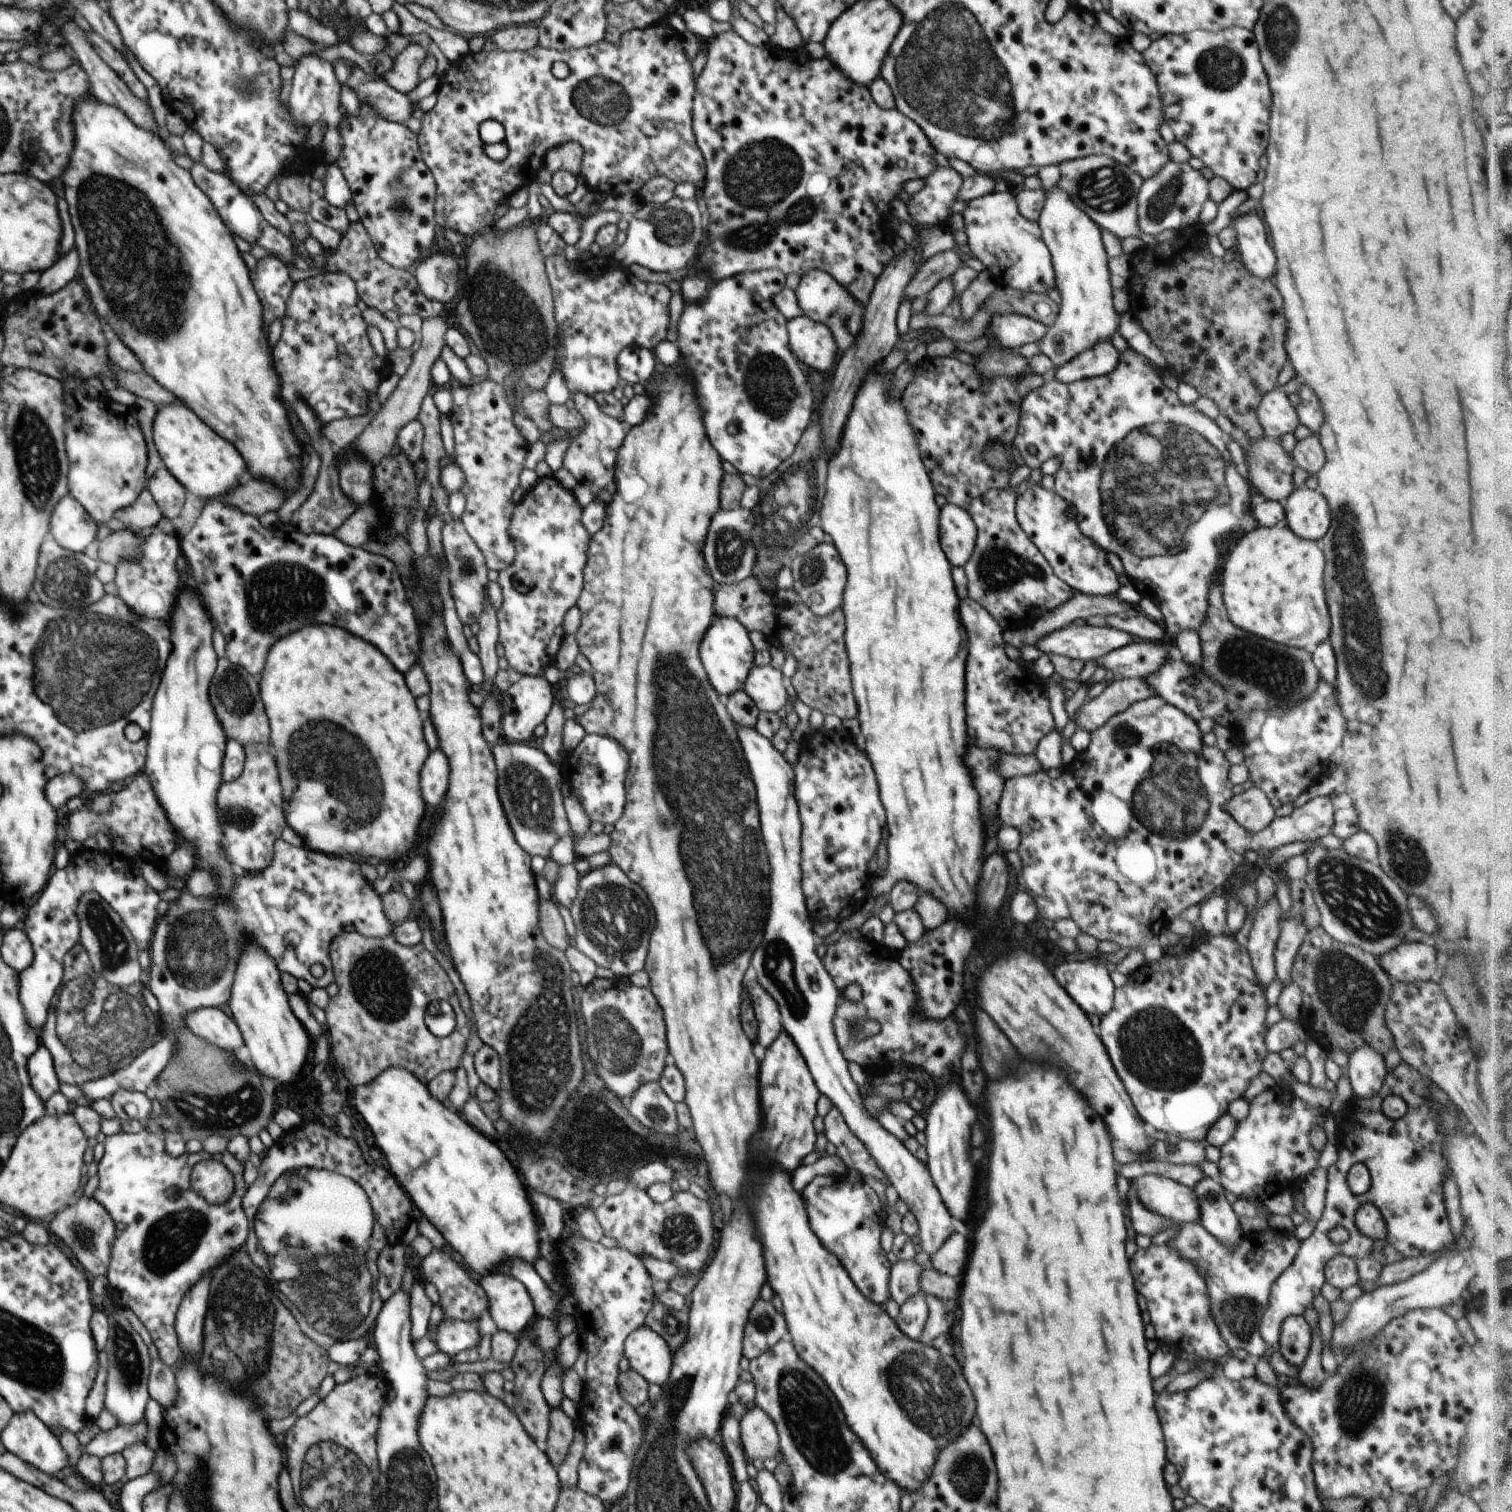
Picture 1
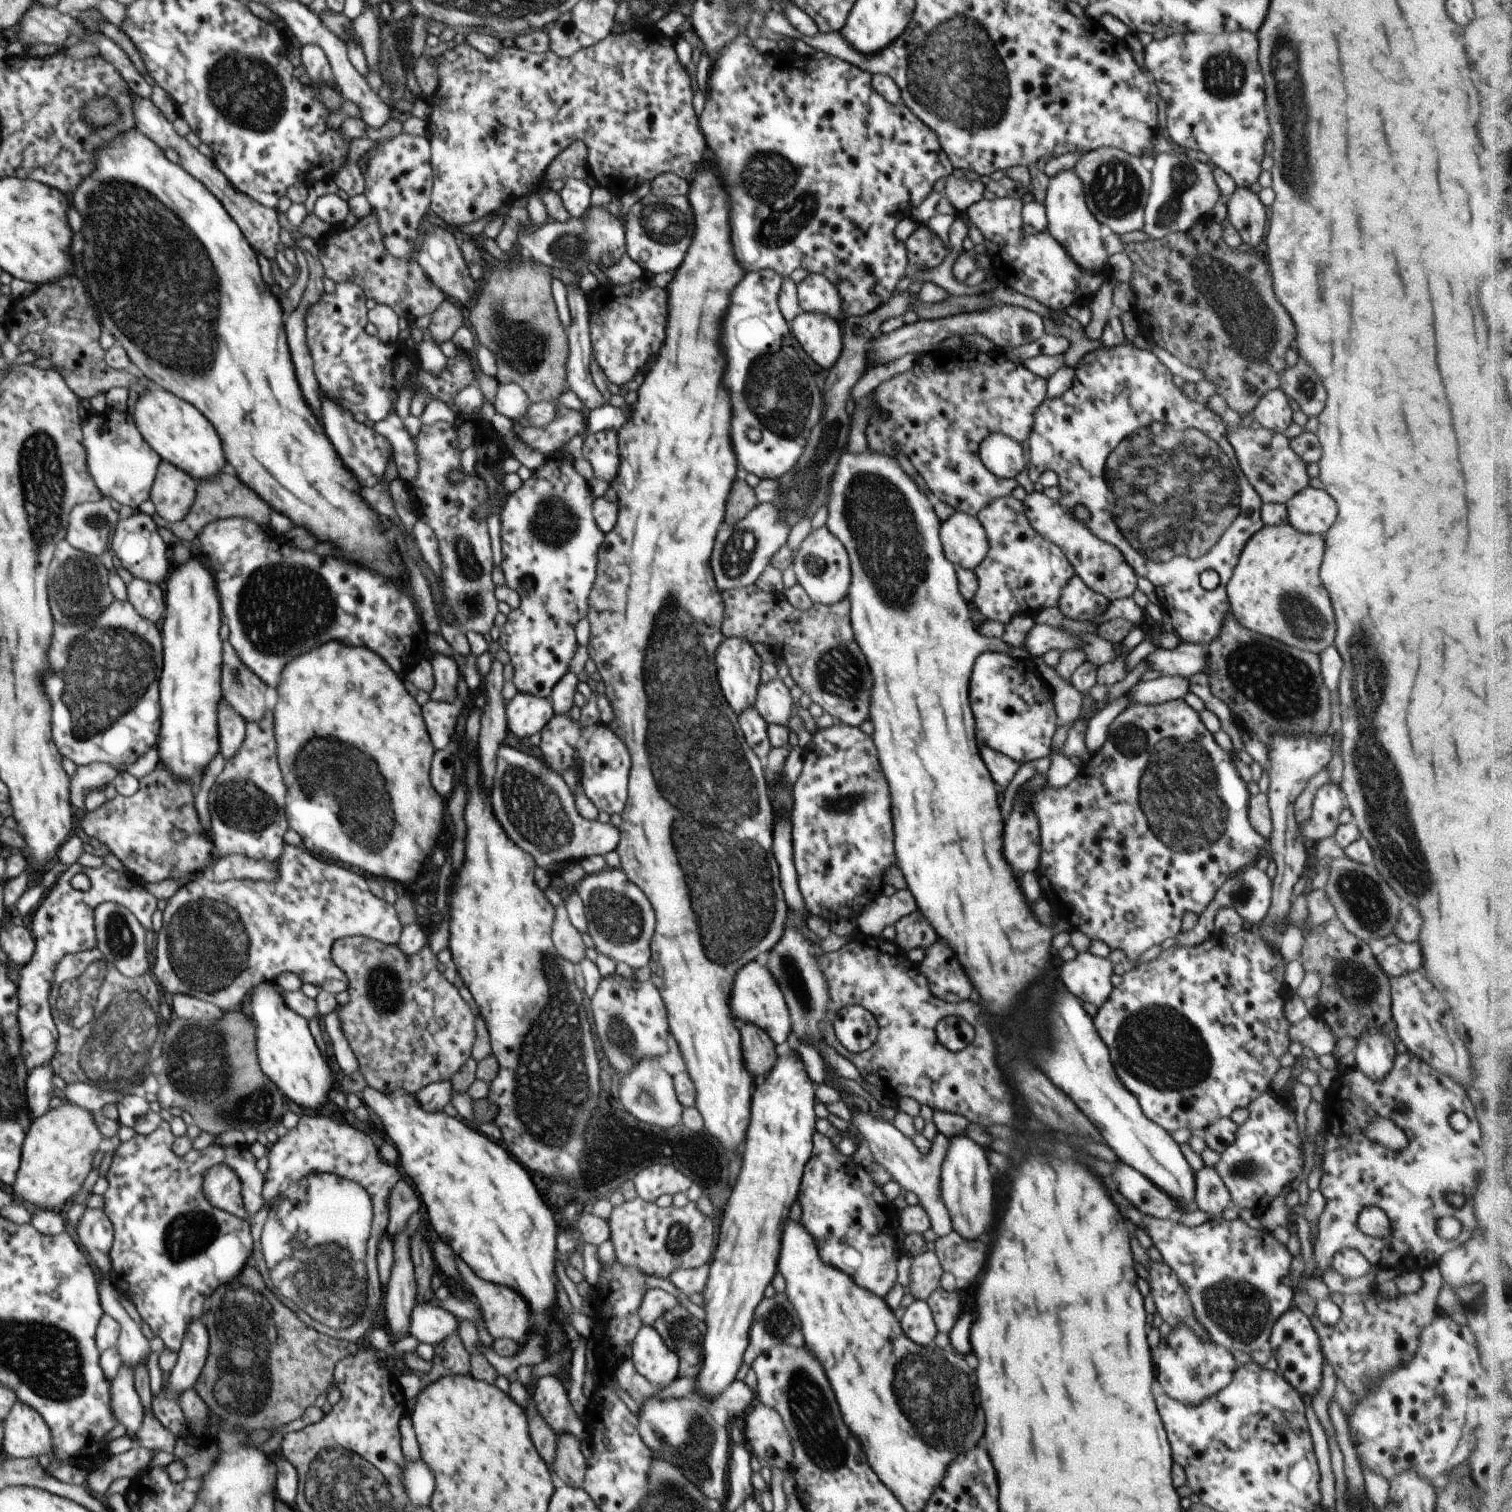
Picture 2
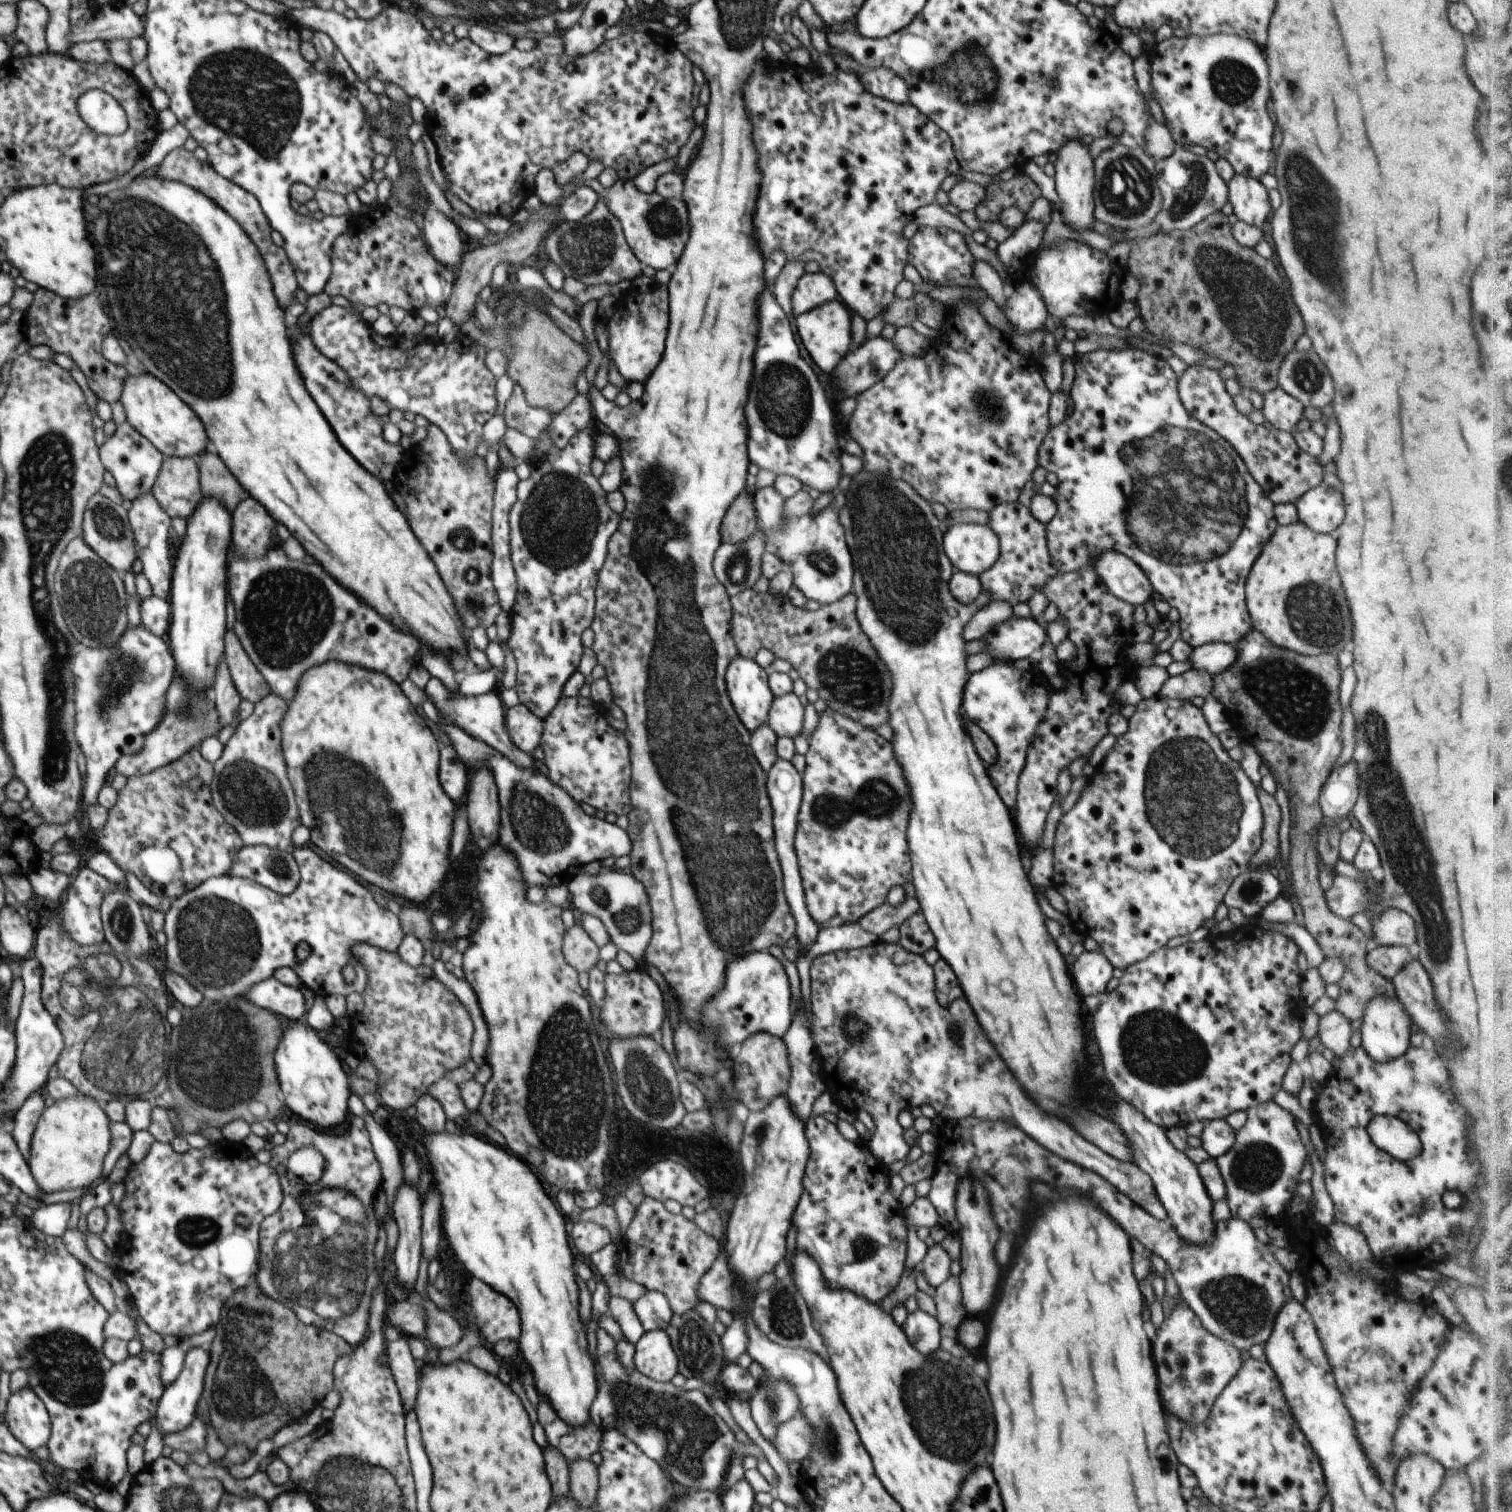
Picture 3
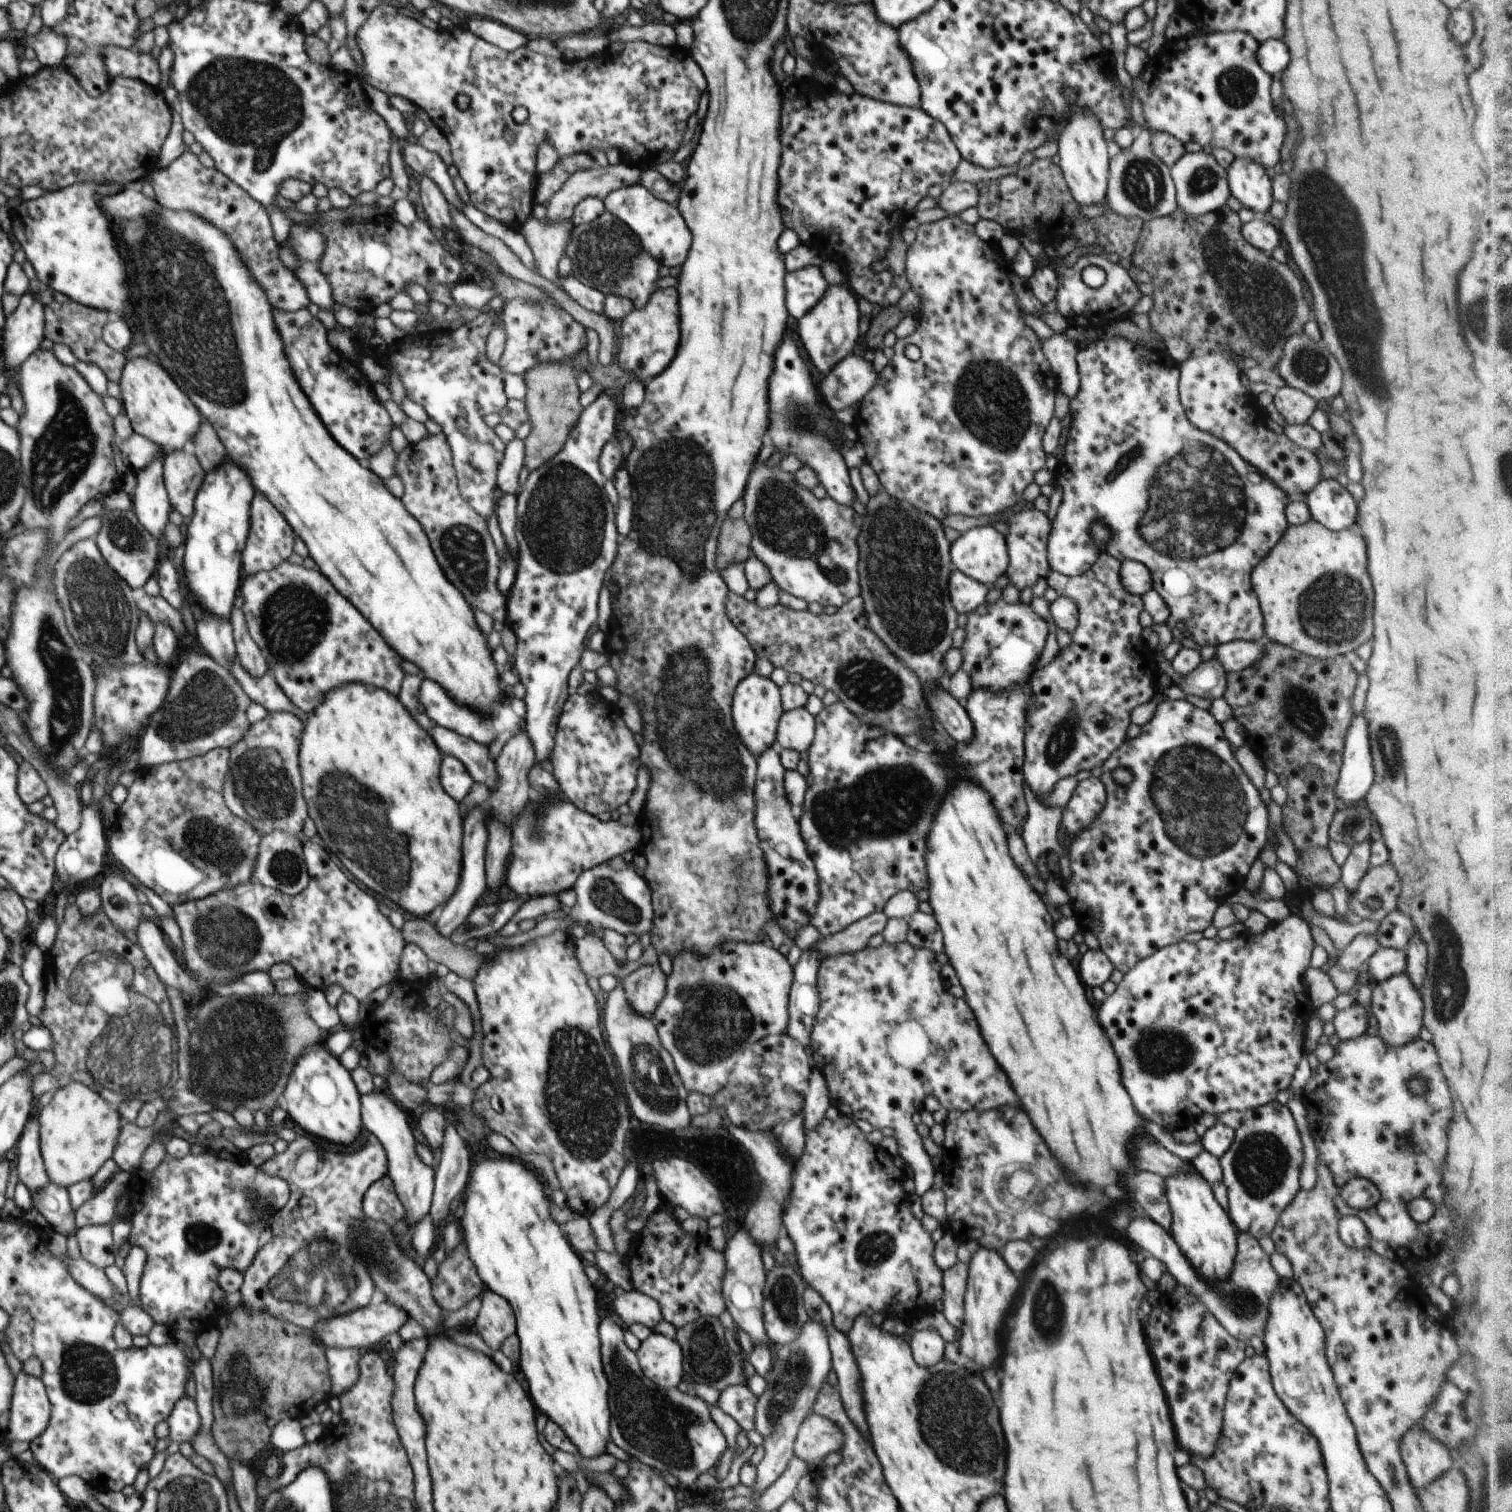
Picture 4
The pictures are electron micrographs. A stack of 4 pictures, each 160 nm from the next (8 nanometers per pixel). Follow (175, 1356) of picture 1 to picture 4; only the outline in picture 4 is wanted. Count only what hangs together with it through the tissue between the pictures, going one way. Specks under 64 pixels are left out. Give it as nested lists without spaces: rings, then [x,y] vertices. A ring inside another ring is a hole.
[[[166,1153],[165,1158],[154,1171],[146,1172],[144,1169],[139,1168],[130,1174],[129,1186],[129,1201],[131,1206],[130,1222],[131,1233],[127,1241],[119,1249],[120,1256],[126,1258],[126,1255],[132,1246],[138,1246],[147,1252],[147,1260],[140,1278],[139,1298],[142,1302],[142,1308],[155,1320],[156,1323],[163,1324],[168,1329],[174,1328],[174,1324],[182,1322],[182,1328],[188,1330],[189,1333],[194,1333],[196,1336],[214,1328],[220,1320],[220,1316],[224,1314],[224,1290],[220,1290],[218,1286],[218,1274],[220,1268],[234,1268],[238,1272],[246,1272],[254,1260],[254,1256],[261,1249],[260,1240],[266,1238],[266,1230],[262,1228],[265,1221],[263,1220],[263,1210],[271,1209],[274,1207],[276,1210],[281,1209],[291,1195],[289,1184],[281,1178],[274,1178],[270,1175],[264,1174],[259,1167],[246,1162],[245,1158],[242,1160],[224,1160],[217,1157],[213,1153],[201,1153],[198,1156],[188,1154],[184,1158],[174,1158]]]

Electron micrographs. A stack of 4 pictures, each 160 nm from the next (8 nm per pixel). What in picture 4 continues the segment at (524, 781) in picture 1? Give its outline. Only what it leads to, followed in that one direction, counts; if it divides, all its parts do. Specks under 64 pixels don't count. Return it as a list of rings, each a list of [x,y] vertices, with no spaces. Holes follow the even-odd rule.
[[[434,726],[430,730],[432,738],[436,740],[436,744],[440,746],[442,754],[452,754],[454,758],[458,758],[464,766],[468,766],[468,774],[476,780],[476,782],[484,782],[490,788],[494,788],[496,784],[496,766],[494,762],[488,758],[488,750],[480,744],[476,744],[470,738],[464,738],[452,730]],[[554,802],[552,806],[538,806],[536,812],[528,806],[528,810],[514,822],[512,826],[512,862],[506,874],[506,884],[520,896],[544,896],[544,894],[560,894],[574,886],[580,874],[590,870],[599,864],[612,860],[614,856],[620,856],[628,850],[638,849],[641,836],[637,825],[625,826],[620,821],[601,821],[596,815],[591,815],[585,810],[580,810],[574,803]]]

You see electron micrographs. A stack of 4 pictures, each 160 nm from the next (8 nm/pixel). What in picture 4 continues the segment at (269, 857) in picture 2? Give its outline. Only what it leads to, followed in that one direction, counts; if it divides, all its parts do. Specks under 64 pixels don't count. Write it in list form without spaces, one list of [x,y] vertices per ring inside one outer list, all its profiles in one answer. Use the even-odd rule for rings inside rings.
[[[269,711],[264,720],[251,726],[242,741],[228,749],[231,764],[226,785],[223,786],[224,802],[235,815],[250,821],[261,836],[272,831],[284,831],[291,835],[302,836],[305,820],[309,817],[299,763],[299,746],[304,725],[303,720],[295,714]]]

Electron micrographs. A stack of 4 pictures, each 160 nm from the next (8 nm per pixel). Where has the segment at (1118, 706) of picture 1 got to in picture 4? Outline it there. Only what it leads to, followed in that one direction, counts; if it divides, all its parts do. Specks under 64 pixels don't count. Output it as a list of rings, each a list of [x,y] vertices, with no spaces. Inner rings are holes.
[[[1216,656],[1202,661],[1178,685],[1186,694],[1196,695],[1211,701],[1223,696],[1227,689],[1228,672]]]

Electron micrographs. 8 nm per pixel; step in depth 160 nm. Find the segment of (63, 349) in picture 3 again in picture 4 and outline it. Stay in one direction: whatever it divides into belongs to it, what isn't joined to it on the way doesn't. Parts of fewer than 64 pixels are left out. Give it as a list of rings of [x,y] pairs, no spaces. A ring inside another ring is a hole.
[[[52,302],[46,306],[46,337],[48,340],[66,344],[80,361],[99,366],[109,382],[118,383],[122,380],[127,358],[125,353],[115,351],[107,345],[107,342],[104,342],[103,329],[106,328],[107,322],[108,318],[104,312],[98,312],[98,309],[86,305],[82,306],[82,303],[78,304],[78,308],[76,308],[76,302],[68,302],[68,304]]]

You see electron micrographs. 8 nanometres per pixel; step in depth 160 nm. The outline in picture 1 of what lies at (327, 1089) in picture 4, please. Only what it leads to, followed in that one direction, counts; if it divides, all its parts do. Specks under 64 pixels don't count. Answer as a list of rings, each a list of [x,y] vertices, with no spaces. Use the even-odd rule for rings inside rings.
[[[247,935],[244,946],[246,950],[236,970],[236,986],[232,986],[231,1000],[226,1010],[242,1032],[257,1072],[278,1084],[292,1084],[300,1076],[302,1068],[309,1066],[312,1040],[288,1006],[288,998],[280,982],[281,974],[272,957]]]

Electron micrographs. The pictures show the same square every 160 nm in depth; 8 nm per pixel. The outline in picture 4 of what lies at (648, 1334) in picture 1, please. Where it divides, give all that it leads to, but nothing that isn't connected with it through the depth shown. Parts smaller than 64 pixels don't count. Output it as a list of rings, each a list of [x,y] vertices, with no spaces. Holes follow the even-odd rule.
[[[652,1332],[635,1353],[643,1373],[657,1386],[671,1389],[682,1381],[683,1354],[676,1339]]]

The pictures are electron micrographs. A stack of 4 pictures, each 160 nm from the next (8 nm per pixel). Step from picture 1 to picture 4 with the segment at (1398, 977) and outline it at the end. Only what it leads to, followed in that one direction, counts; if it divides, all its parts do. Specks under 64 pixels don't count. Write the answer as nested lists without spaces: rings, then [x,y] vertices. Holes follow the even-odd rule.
[[[1381,947],[1376,949],[1376,952],[1367,960],[1366,965],[1367,973],[1377,984],[1407,970],[1405,951]]]

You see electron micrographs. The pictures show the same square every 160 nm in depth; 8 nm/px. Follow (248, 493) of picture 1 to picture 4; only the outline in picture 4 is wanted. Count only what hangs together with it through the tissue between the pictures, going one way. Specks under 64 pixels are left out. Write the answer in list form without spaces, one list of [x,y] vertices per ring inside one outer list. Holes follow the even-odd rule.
[[[206,419],[202,420],[198,434],[192,438],[192,444],[194,444],[194,454],[206,472],[223,463],[222,460],[226,456],[225,446],[212,424]]]

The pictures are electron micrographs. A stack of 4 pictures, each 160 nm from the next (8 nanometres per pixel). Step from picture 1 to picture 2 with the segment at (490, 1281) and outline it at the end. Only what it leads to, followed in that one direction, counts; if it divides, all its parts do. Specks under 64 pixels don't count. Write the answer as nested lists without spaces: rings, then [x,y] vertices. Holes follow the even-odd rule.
[[[454,1256],[454,1260],[457,1270],[462,1276],[464,1286],[478,1303],[486,1329],[489,1330],[492,1338],[510,1338],[520,1345],[526,1343],[532,1328],[530,1328],[530,1310],[528,1310],[528,1304],[522,1300],[522,1296],[518,1296],[510,1288],[504,1288],[504,1286],[490,1284],[490,1282],[482,1280],[460,1258]]]

